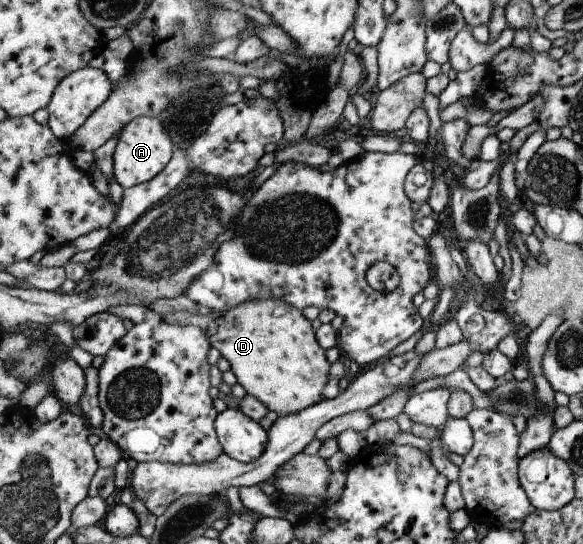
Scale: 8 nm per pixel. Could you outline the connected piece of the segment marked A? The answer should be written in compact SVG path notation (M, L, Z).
M138 117L125 126L120 136L120 144L113 157L115 180L124 190L151 182L166 170L173 153L174 144L164 132L164 124L160 122L160 118Z

